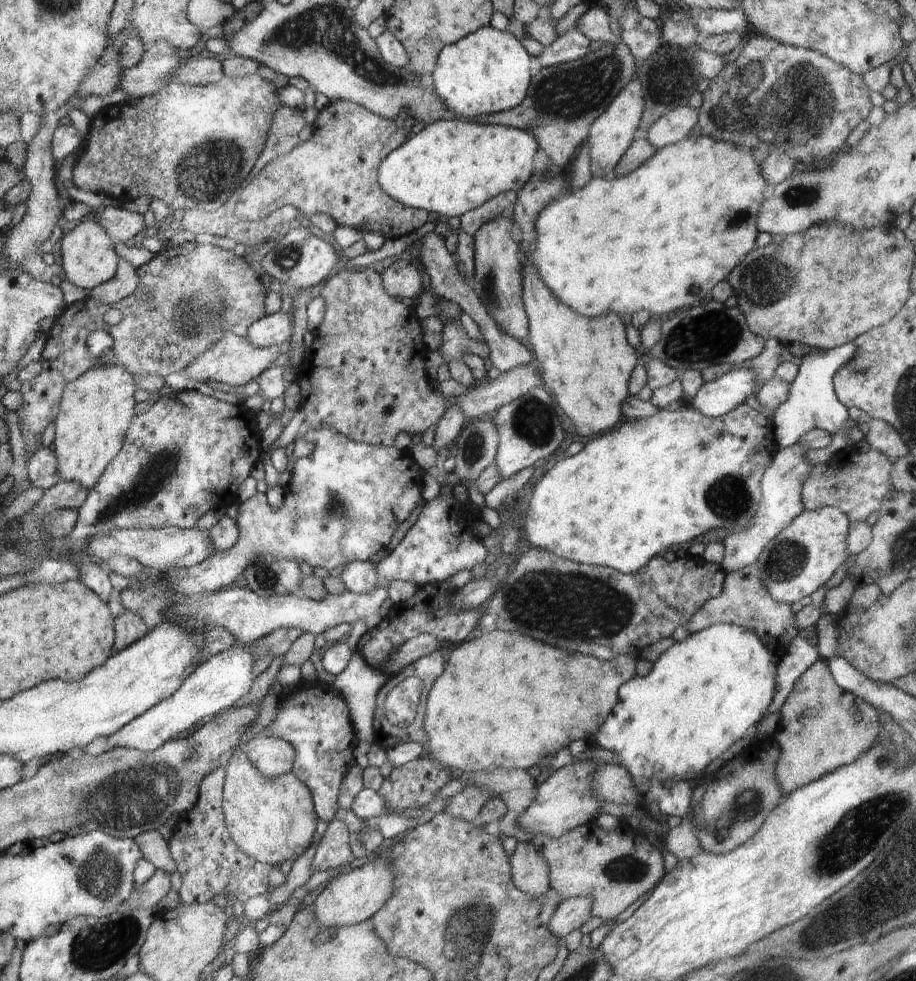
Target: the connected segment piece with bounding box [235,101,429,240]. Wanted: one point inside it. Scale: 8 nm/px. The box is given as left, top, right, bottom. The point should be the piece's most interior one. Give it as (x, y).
(335, 173)

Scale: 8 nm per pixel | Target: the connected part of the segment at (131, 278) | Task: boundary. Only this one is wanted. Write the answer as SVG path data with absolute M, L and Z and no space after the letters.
M120 257L119 272L115 275L115 278L94 287L89 297L112 305L133 295L140 281L137 269Z

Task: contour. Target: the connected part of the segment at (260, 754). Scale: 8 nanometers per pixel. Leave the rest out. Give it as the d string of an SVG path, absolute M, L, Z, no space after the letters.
M261 732L244 744L251 761L266 776L280 776L294 770L295 747L287 740Z

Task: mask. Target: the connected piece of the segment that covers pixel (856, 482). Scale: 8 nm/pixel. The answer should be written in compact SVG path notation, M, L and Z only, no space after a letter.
M848 444L830 461L811 468L810 476L801 490L804 508L811 511L836 507L846 515L849 522L866 521L870 514L878 512L881 500L892 490L889 477L892 461L874 448L864 452L862 448Z

